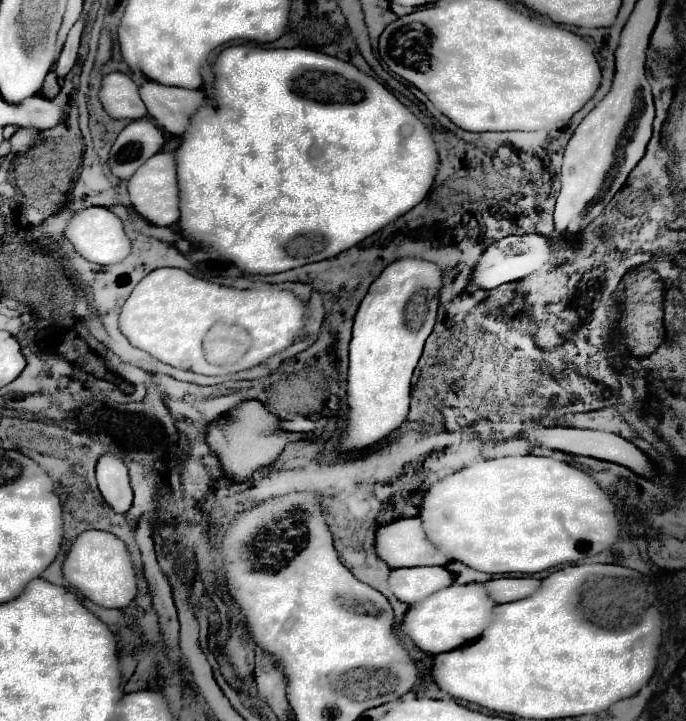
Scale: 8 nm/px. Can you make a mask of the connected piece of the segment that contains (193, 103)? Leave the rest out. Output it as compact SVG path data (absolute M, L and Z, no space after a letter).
M146 82L140 88L140 96L148 108L148 114L174 136L182 136L190 126L190 118L204 104L202 90L188 90L178 86L164 86L158 82Z

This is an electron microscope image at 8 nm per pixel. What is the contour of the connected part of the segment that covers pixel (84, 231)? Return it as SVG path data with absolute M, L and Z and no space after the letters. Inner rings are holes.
M86 208L82 212L78 212L68 228L64 230L64 236L74 244L74 248L90 262L96 262L96 264L118 264L122 260L126 260L132 252L132 242L124 230L124 222L114 214L110 212L108 208Z

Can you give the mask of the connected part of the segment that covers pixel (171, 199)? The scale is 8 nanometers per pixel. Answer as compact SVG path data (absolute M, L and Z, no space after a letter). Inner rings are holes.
M158 152L152 156L138 172L128 180L128 194L132 198L138 214L148 218L158 226L172 226L180 218L180 190L176 178L176 158L174 152Z

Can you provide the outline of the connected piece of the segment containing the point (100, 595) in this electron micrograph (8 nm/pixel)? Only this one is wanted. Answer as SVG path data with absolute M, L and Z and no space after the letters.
M88 530L76 538L66 554L64 578L102 608L126 608L138 594L136 568L126 544L118 536L102 530Z

